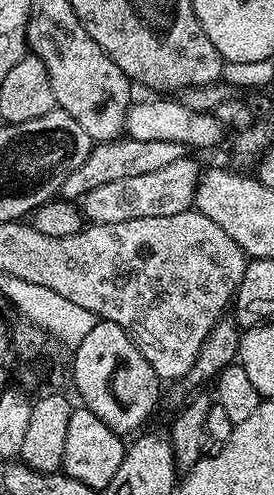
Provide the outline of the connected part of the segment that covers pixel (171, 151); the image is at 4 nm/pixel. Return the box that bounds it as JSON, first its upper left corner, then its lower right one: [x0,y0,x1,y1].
[59,137,186,201]

